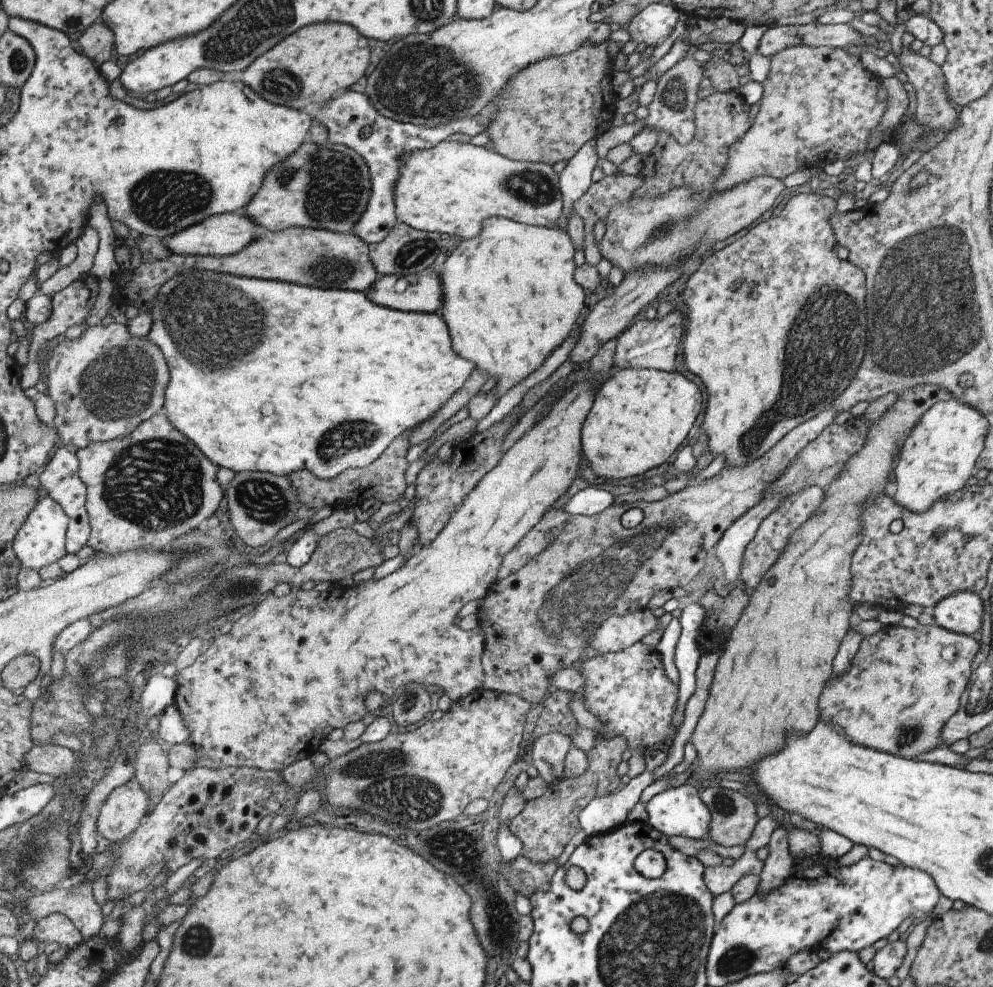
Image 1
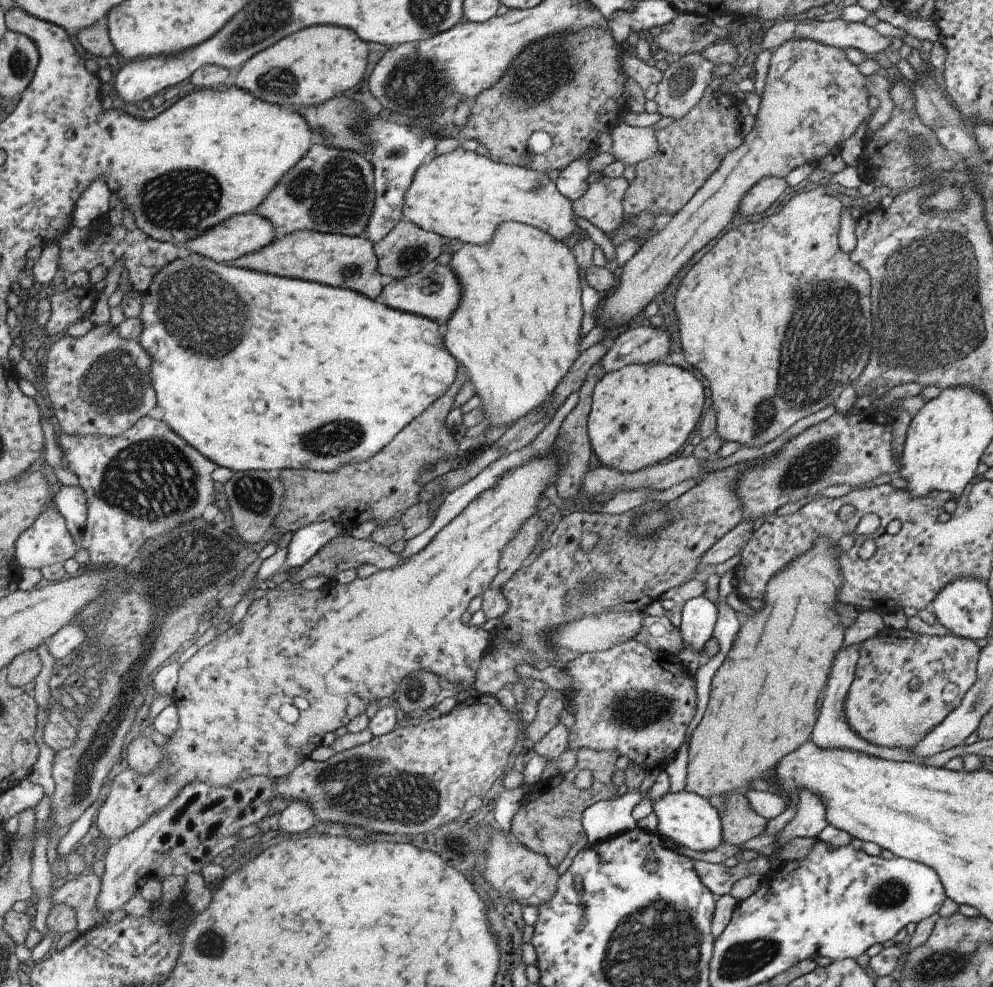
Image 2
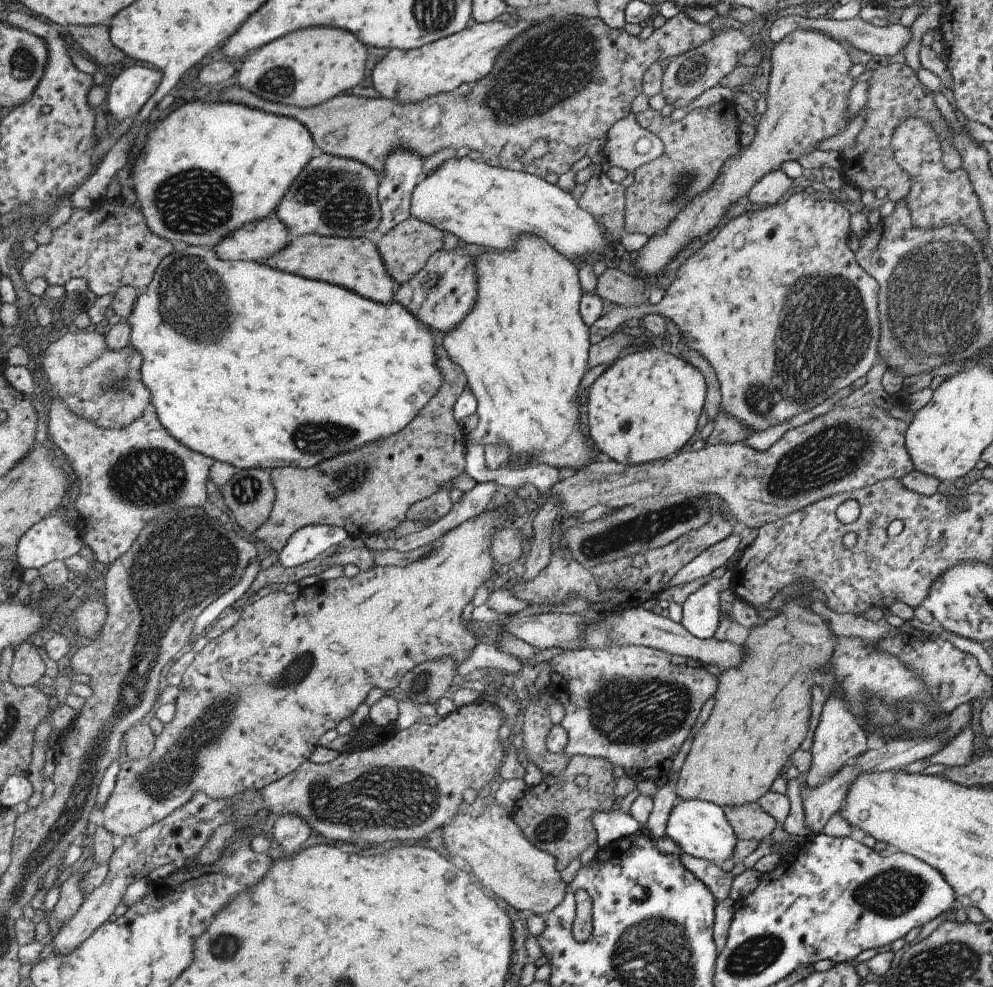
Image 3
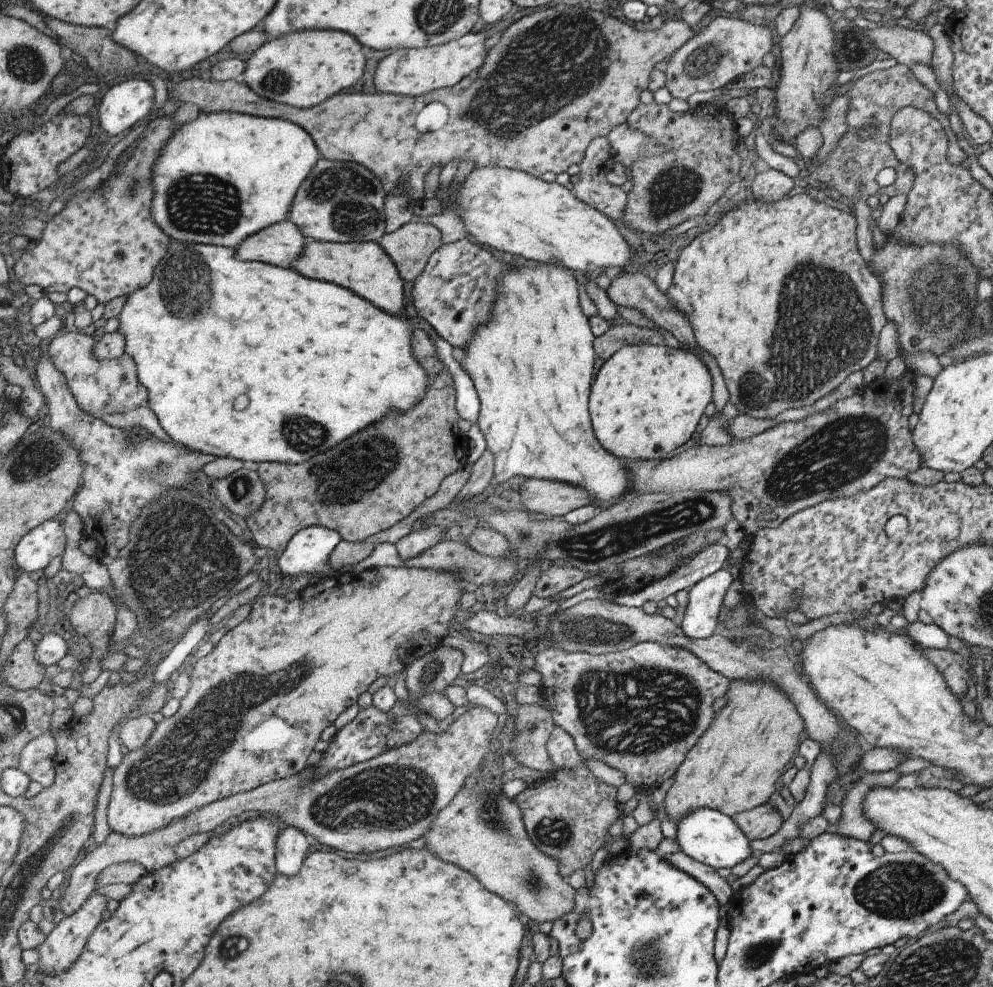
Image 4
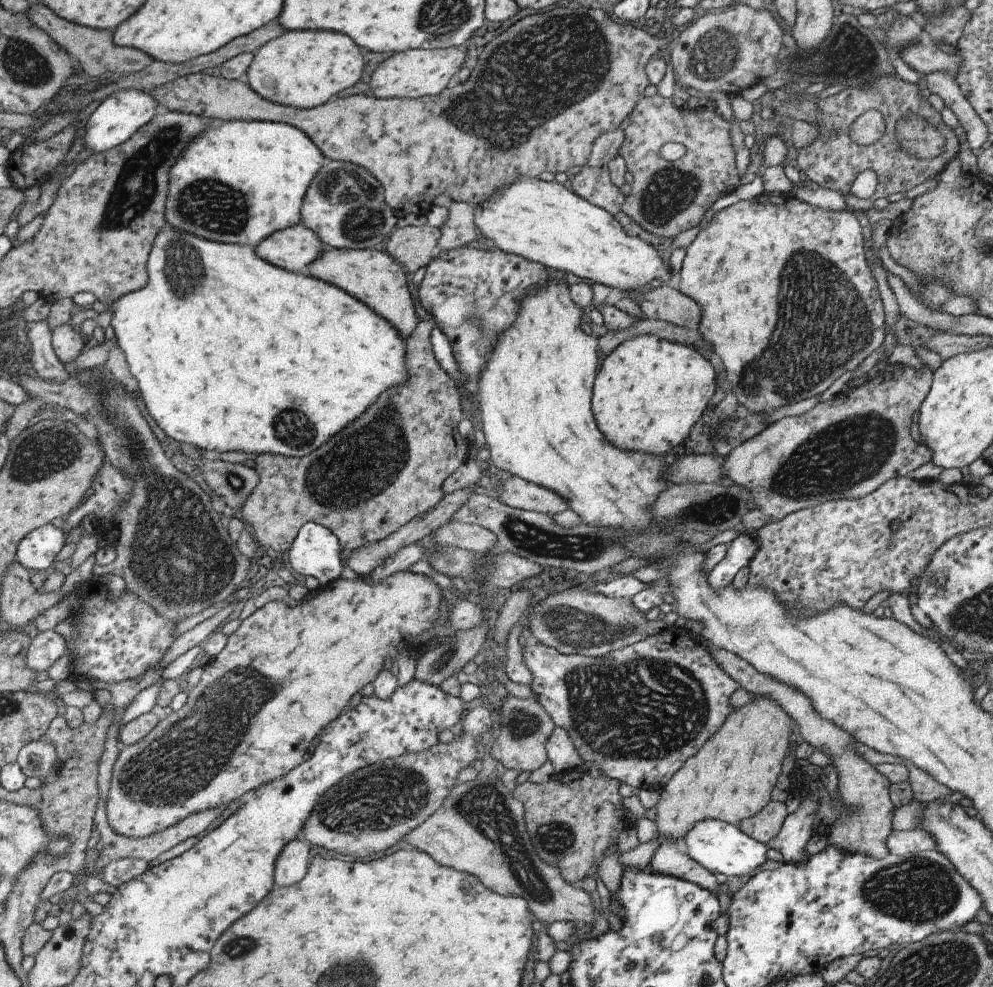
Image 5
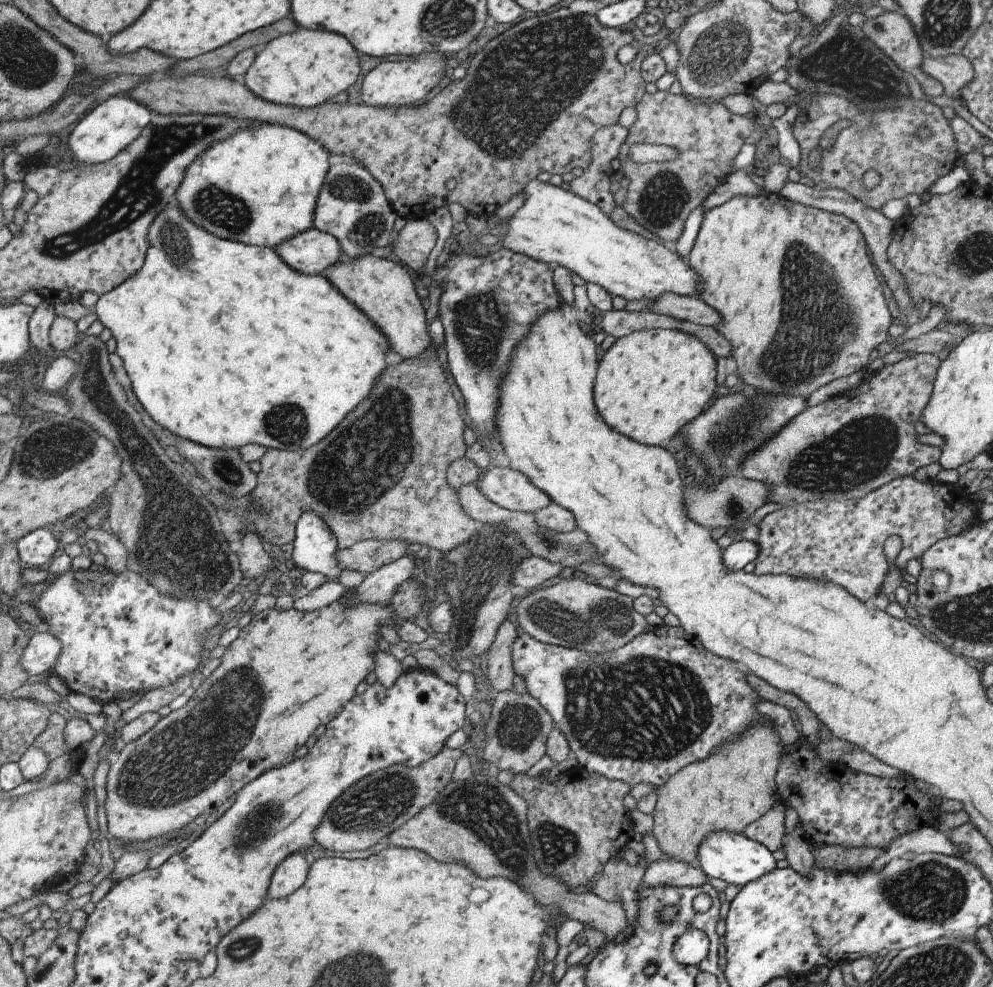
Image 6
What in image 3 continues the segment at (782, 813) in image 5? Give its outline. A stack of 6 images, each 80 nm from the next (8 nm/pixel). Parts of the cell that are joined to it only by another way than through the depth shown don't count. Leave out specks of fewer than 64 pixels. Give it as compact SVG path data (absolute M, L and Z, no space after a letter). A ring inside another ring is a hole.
M756 803L722 807L726 822L737 841L761 841L777 830L778 819L766 814Z

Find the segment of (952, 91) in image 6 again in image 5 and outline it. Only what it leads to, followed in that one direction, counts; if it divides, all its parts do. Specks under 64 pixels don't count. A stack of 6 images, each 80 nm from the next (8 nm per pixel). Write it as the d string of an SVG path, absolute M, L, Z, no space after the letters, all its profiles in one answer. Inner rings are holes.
M923 30L919 34L919 40L903 48L897 57L920 76L932 72L945 72L955 78L963 68L961 56L941 52Z

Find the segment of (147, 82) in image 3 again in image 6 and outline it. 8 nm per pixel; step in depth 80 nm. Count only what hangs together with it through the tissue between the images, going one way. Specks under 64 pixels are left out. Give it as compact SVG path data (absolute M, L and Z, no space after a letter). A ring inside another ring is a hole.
M129 94L113 95L90 111L69 134L69 149L72 159L77 160L78 165L95 165L111 160L132 145L145 127L152 124L152 110Z

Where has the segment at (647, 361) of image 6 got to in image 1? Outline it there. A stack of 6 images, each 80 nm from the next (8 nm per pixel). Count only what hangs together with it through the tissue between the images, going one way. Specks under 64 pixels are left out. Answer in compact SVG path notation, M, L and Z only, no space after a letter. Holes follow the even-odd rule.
M643 368L611 371L593 400L580 428L580 446L594 477L608 481L633 478L663 464L685 440L701 408L701 394L693 382Z

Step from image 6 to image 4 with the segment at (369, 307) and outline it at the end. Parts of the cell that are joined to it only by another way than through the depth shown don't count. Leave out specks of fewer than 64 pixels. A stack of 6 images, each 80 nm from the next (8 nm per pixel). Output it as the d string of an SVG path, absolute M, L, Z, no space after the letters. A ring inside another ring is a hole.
M309 239L308 245L305 246L305 254L297 258L293 269L305 277L331 282L351 290L388 314L397 315L405 312L403 308L405 278L401 275L397 264L393 262L393 258L377 242L341 244Z

